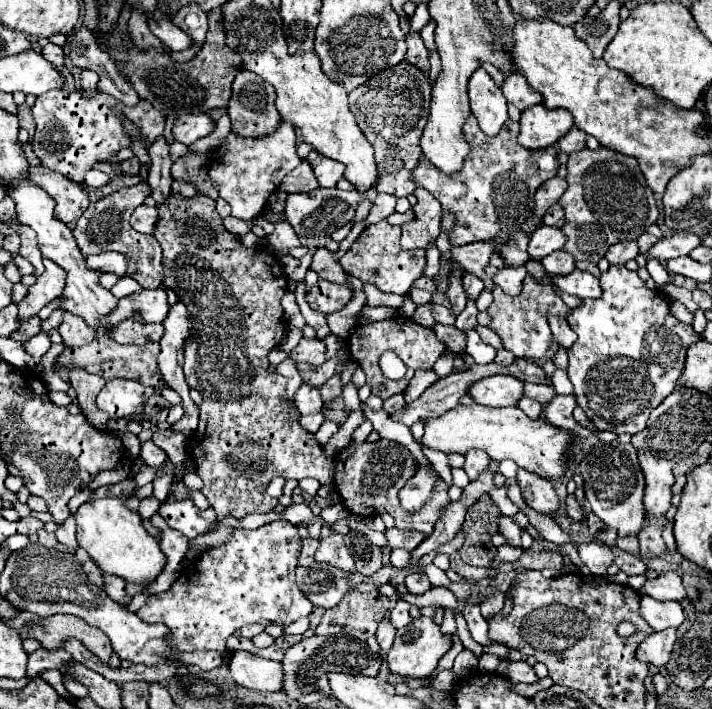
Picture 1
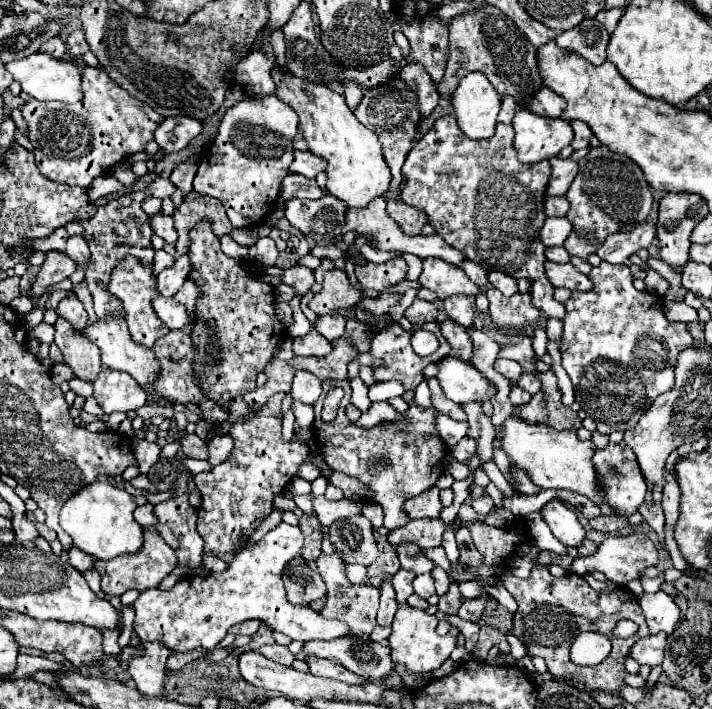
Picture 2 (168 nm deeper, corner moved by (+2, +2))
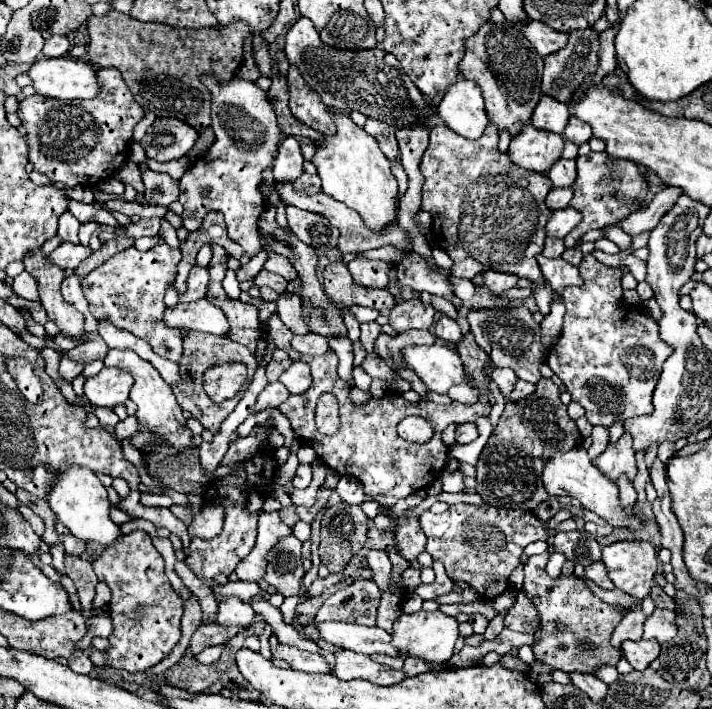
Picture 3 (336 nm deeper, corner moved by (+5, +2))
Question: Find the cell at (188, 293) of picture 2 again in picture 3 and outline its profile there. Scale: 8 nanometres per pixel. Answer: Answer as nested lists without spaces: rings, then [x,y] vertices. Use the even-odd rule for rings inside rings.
[[[193,266],[189,272],[189,280],[187,280],[187,292],[181,294],[179,300],[201,300],[201,298],[205,298],[207,282],[209,282],[207,268]]]

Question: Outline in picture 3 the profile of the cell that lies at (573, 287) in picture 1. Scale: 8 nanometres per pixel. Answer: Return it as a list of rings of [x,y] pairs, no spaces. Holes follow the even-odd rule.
[[[543,254],[537,256],[539,268],[543,272],[543,278],[553,288],[553,292],[563,292],[567,286],[581,286],[583,278],[579,276],[579,268],[565,262],[563,258],[545,258]]]

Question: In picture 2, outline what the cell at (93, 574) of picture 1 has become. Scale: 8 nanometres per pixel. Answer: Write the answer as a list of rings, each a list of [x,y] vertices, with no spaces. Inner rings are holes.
[[[70,548],[70,552],[68,552],[68,562],[74,566],[74,568],[78,568],[80,572],[88,572],[90,568],[94,568],[94,562],[90,560],[90,556],[86,554],[86,552],[82,552],[80,548]]]

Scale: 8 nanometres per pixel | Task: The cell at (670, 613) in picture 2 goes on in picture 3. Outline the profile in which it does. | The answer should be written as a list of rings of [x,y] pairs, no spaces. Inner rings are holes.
[[[655,610],[647,620],[643,628],[643,638],[651,640],[655,638],[659,644],[665,644],[667,640],[675,638],[677,624],[675,624],[675,612],[671,610]]]

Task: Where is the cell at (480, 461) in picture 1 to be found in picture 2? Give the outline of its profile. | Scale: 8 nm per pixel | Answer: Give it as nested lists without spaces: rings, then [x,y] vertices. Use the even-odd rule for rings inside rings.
[[[464,436],[454,448],[452,448],[454,458],[458,458],[458,462],[466,462],[476,454],[476,442],[470,436]]]

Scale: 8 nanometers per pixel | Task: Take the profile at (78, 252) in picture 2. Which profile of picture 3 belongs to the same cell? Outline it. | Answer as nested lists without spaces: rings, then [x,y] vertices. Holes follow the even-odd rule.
[[[63,212],[63,214],[59,216],[59,230],[57,230],[57,236],[59,236],[63,242],[79,244],[79,238],[77,238],[79,226],[81,226],[81,222],[79,222],[71,212]]]

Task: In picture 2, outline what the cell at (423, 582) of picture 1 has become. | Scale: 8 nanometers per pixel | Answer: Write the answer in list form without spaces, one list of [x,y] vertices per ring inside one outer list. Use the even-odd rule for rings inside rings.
[[[400,544],[400,546],[396,548],[396,552],[398,552],[398,558],[400,558],[400,566],[402,566],[404,570],[414,572],[416,576],[418,576],[418,574],[428,574],[428,572],[432,572],[432,568],[434,568],[434,562],[430,562],[430,560],[422,554],[422,550],[416,548],[416,544]]]

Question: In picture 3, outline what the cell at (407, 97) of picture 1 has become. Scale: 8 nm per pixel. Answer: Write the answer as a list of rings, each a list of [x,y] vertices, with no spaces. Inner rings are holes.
[[[367,120],[365,132],[369,132],[379,142],[381,152],[389,160],[395,160],[399,156],[399,146],[397,146],[397,140],[395,140],[395,128],[391,128],[389,124],[381,124],[377,120]]]

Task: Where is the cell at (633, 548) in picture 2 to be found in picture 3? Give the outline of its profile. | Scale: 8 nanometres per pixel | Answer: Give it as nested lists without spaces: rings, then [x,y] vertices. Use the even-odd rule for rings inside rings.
[[[615,542],[611,546],[603,548],[603,564],[607,566],[609,578],[611,582],[623,590],[625,594],[643,600],[645,596],[649,596],[649,590],[655,586],[655,572],[657,572],[657,556],[655,556],[655,548],[649,542]]]

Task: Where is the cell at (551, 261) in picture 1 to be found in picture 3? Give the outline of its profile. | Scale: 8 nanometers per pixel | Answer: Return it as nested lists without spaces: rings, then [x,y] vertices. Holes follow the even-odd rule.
[[[547,238],[545,240],[543,256],[547,256],[547,258],[559,258],[563,252],[565,252],[565,244],[563,244],[561,238]]]

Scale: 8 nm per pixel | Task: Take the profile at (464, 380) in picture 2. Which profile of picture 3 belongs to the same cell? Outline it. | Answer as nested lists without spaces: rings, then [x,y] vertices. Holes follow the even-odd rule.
[[[441,340],[431,346],[407,346],[401,354],[429,390],[445,394],[451,386],[465,380],[461,358]]]

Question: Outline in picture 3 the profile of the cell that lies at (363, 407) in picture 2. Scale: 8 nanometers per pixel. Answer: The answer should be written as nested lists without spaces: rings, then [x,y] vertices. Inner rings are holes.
[[[339,334],[339,336],[329,336],[329,346],[331,350],[335,350],[335,354],[339,356],[339,372],[343,380],[351,382],[351,368],[353,368],[353,346],[349,336]]]

